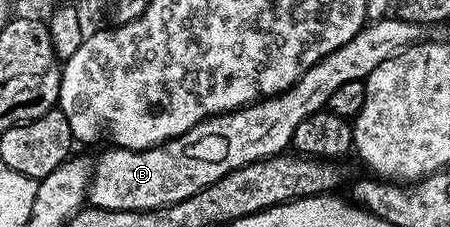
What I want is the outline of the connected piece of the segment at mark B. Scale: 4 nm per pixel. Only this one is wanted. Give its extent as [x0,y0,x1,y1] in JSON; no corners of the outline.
[90,16,428,210]

